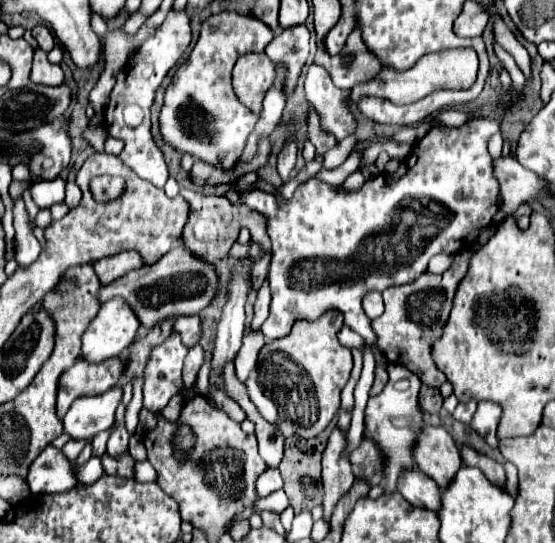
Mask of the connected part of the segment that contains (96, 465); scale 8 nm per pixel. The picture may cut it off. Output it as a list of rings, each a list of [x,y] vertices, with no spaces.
[[[89,458],[83,466],[73,466],[73,470],[75,470],[75,478],[77,478],[77,482],[89,486],[91,482],[97,482],[99,476],[103,474],[101,458]]]

